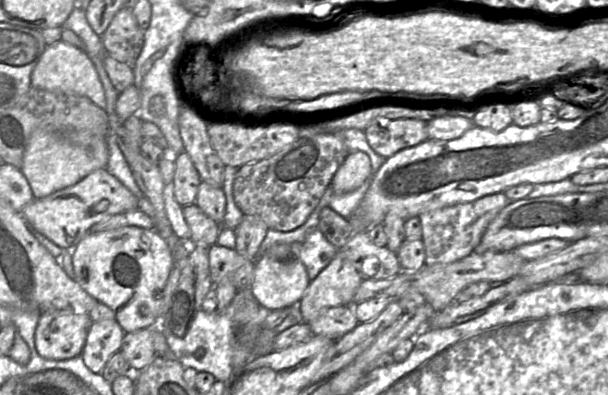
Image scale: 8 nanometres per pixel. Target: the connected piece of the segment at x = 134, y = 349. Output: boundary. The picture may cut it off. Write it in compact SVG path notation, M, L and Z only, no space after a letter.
M150 330L124 333L120 352L133 371L146 368L156 356Z

